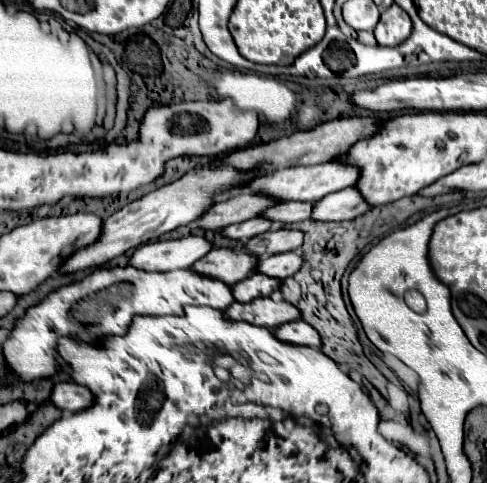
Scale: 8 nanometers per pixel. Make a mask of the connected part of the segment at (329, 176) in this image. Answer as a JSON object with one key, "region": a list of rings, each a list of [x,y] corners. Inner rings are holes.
{"region":[[[328,161],[328,163],[320,163],[320,165],[312,165],[312,167],[288,167],[288,169],[278,169],[278,171],[270,171],[264,173],[256,179],[252,179],[250,187],[252,191],[264,193],[264,195],[272,195],[278,197],[280,201],[312,201],[316,203],[318,199],[322,199],[324,195],[336,193],[344,187],[352,187],[358,183],[360,179],[360,167],[352,165],[352,163],[340,163],[340,161]]]}

